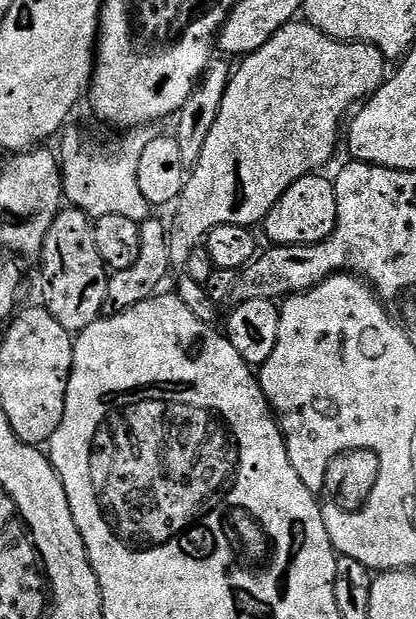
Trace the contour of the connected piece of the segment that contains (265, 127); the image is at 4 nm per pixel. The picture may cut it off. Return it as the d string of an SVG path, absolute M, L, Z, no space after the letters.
M294 22L283 26L267 43L259 46L259 50L255 50L249 56L244 57L238 64L241 65L235 68L235 71L230 75L229 85L223 94L223 102L219 106L219 118L215 118L215 126L211 126L211 134L207 134L207 142L203 142L203 154L199 154L196 166L188 173L181 197L175 202L177 213L173 216L173 224L171 220L171 223L168 225L169 263L173 266L184 266L191 254L191 250L198 247L204 241L212 228L218 228L224 224L260 225L267 213L275 206L275 202L279 202L279 198L283 198L285 191L295 182L299 182L299 178L320 173L324 169L321 167L332 158L333 151L337 148L337 135L340 132L342 135L343 121L350 115L351 109L358 102L364 101L366 97L376 92L387 80L387 71L385 72L387 61L385 55L374 44L332 40L327 34L323 34L318 28L311 26L307 22Z

